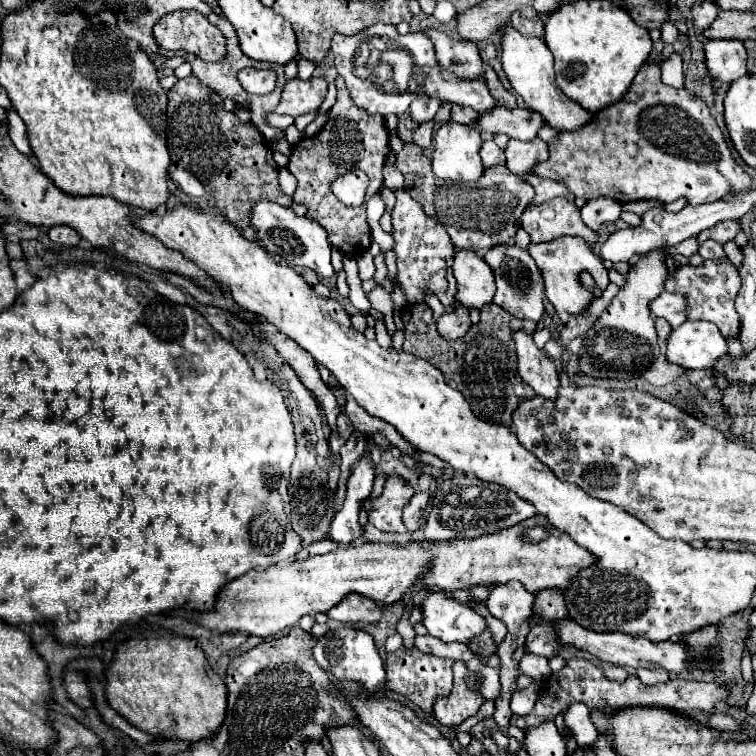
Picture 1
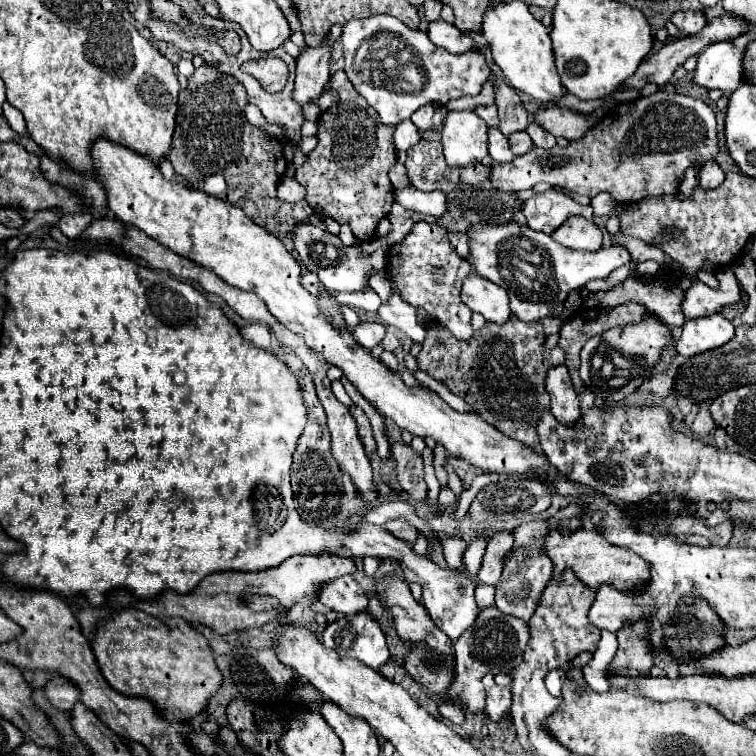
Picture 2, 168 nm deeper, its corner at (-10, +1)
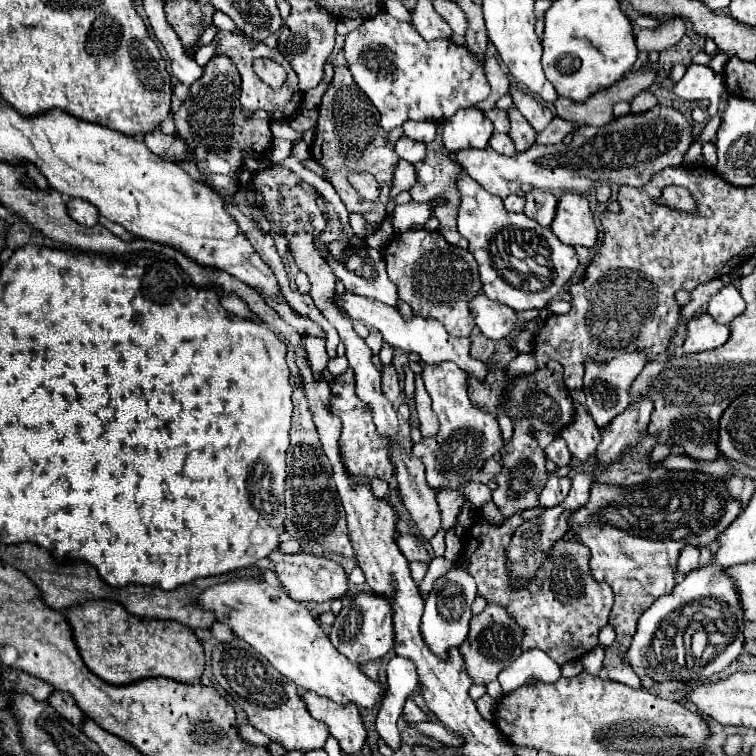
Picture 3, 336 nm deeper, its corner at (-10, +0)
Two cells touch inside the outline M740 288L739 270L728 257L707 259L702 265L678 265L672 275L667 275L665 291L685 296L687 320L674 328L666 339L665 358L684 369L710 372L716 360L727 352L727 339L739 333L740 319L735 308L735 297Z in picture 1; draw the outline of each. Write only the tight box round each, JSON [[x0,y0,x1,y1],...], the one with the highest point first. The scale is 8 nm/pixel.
[[665,257,741,339],[665,319,727,372]]

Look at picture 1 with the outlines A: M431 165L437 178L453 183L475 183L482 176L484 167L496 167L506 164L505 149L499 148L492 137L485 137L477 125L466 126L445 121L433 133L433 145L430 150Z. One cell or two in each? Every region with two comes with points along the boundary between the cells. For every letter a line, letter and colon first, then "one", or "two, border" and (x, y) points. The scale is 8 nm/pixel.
A: two, border (484, 136), (478, 153), (481, 162), (485, 166)

